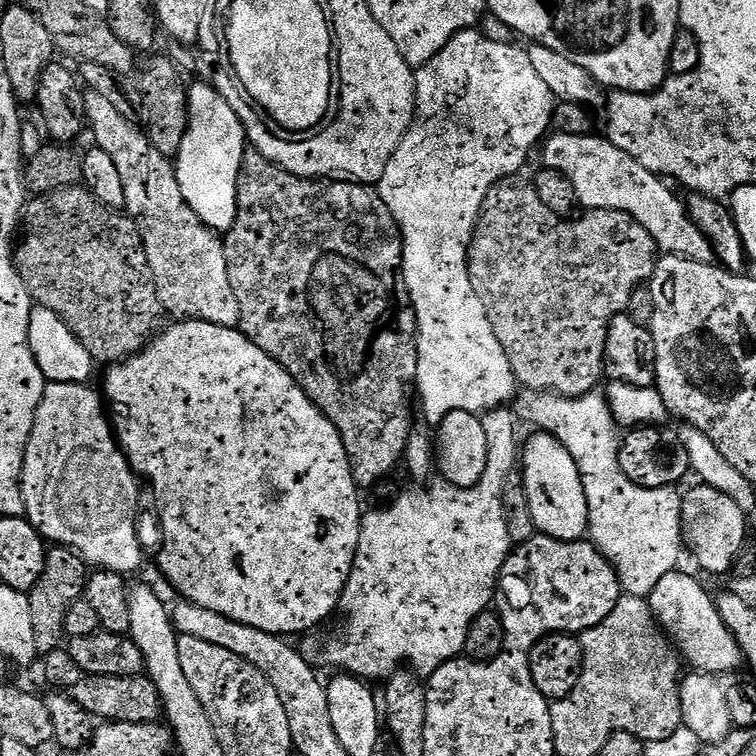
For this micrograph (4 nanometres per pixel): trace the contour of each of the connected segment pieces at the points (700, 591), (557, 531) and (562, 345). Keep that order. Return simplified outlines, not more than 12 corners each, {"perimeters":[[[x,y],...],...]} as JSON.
{"perimeters":[[[683,570],[646,599],[693,669],[741,667],[740,647],[708,593]],[[537,431],[522,471],[537,529],[588,531],[586,490],[570,450]],[[486,194],[468,273],[517,385],[585,396],[656,273],[630,214]]]}

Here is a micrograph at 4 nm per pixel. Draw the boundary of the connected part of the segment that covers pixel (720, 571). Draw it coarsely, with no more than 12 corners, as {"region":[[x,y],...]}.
{"region":[[697,483],[680,498],[683,543],[724,576],[749,517],[734,498]]}

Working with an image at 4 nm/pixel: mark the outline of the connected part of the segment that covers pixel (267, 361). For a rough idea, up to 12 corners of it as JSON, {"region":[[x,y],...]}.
{"region":[[239,327],[105,371],[187,603],[285,638],[339,609],[362,492]]}

